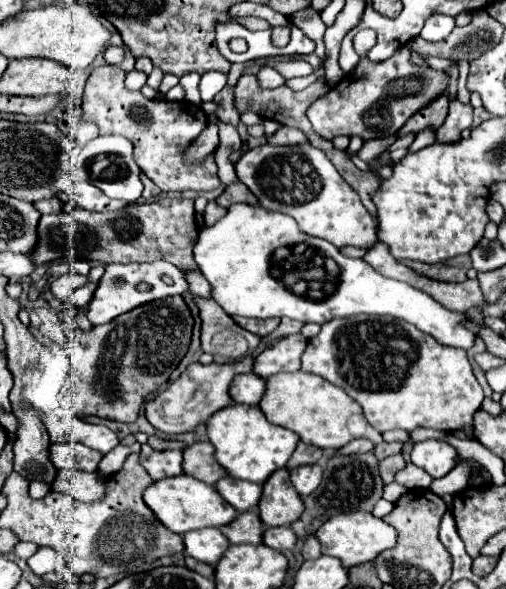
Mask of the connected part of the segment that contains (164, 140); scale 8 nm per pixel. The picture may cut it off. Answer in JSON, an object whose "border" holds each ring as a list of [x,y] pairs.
{"border":[[[100,66],[96,68],[84,90],[84,102],[82,102],[82,120],[92,122],[98,126],[100,134],[120,134],[126,136],[134,144],[134,160],[140,166],[140,170],[162,190],[162,192],[210,192],[220,186],[218,180],[218,166],[216,166],[216,154],[210,154],[210,158],[190,164],[184,158],[184,150],[202,134],[202,130],[208,126],[208,116],[200,106],[194,106],[190,102],[168,102],[168,100],[148,100],[138,90],[128,90],[126,84],[126,70],[120,66]]]}

